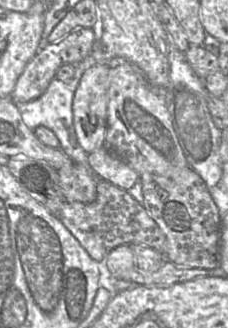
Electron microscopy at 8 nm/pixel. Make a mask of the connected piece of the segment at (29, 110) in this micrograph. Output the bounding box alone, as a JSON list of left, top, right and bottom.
[16,52,97,168]

